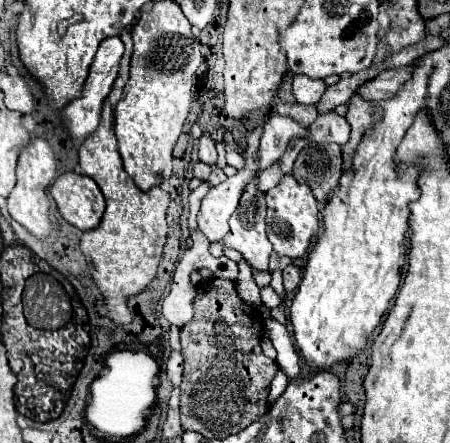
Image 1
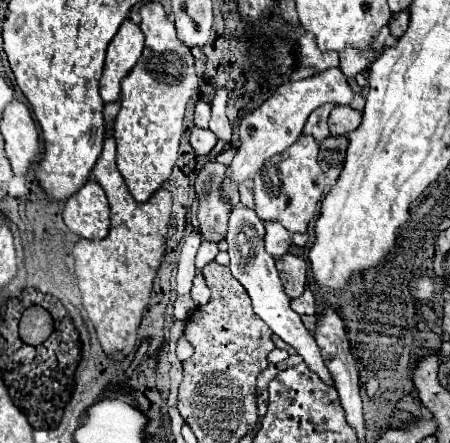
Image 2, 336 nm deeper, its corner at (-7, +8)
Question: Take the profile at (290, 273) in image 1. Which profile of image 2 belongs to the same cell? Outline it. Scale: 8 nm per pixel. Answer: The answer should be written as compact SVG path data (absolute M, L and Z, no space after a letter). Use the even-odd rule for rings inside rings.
M286 254L276 258L276 268L288 298L298 298L306 288L306 262L298 256Z

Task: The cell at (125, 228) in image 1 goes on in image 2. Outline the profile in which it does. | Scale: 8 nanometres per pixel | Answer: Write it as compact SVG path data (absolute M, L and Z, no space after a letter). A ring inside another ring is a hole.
M106 104L104 106L104 120L108 128L108 138L104 140L102 154L92 170L96 182L104 188L108 202L110 202L110 222L112 228L104 240L78 240L74 246L74 268L78 278L78 288L82 294L82 306L96 328L98 342L108 358L114 362L124 360L134 344L136 344L136 330L140 326L144 308L148 306L152 280L156 270L162 262L166 250L166 234L170 222L170 208L172 196L168 190L156 190L148 202L136 202L116 168L116 146L114 138L110 136L112 122L118 114L120 104Z

